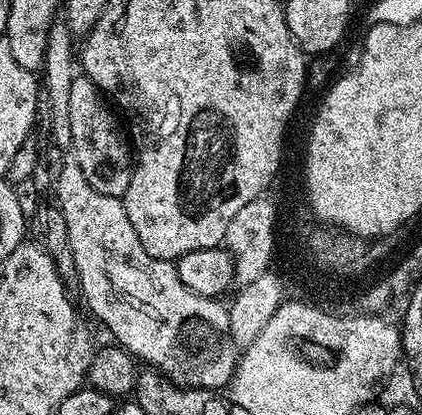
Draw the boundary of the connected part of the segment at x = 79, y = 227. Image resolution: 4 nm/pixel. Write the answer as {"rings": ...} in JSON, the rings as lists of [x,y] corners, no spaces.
{"rings":[[[77,161],[63,162],[60,173],[53,180],[53,193],[62,200],[56,206],[62,211],[67,225],[68,241],[75,255],[77,284],[82,285],[82,295],[90,311],[115,335],[117,346],[125,347],[131,355],[142,359],[143,364],[157,369],[167,379],[190,389],[225,388],[234,377],[235,360],[226,359],[222,352],[222,338],[230,329],[230,312],[227,304],[215,298],[206,299],[200,293],[192,293],[184,281],[180,281],[177,266],[168,259],[154,259],[140,245],[132,221],[128,221],[125,202],[92,189]]]}

